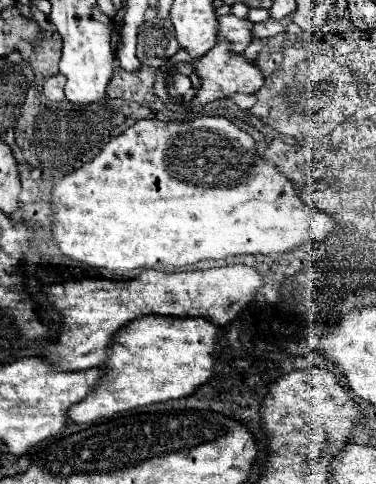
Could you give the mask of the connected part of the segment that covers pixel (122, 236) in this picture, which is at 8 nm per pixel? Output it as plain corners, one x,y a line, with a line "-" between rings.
202,116
192,122
160,122
160,120
136,122
124,134
110,140
92,162
86,162
82,168
74,170
72,174
64,176
58,184
54,184
50,204
52,204
52,238
58,244
60,252
72,260
84,262
86,266
106,268
118,274
126,274
136,268
142,268
142,270
160,270
166,266
180,268
180,266
196,264
202,260
220,260
220,258
230,258
240,254
290,252
302,246
304,242
322,242
328,234
332,234
332,230
336,230
334,218
330,218
326,212
320,212
318,208
304,204
304,200
294,190
292,182
288,182
288,178
280,174
274,164
258,156
256,142
224,116

